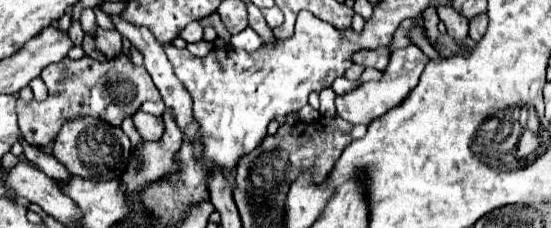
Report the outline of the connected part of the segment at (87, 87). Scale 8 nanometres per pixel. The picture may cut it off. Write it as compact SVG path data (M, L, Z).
M119 54L103 62L89 56L83 56L79 60L65 58L55 66L47 66L41 78L49 90L43 102L37 102L37 100L25 102L21 98L17 100L21 136L25 142L37 148L45 148L47 144L51 144L55 140L59 126L67 122L67 118L79 118L87 114L87 116L103 118L113 126L121 126L125 118L131 118L135 112L141 110L143 102L161 100L145 66L135 66L127 54Z

